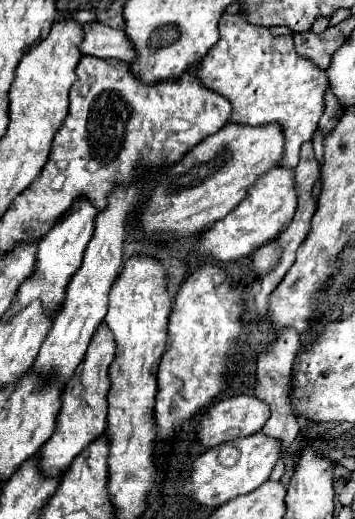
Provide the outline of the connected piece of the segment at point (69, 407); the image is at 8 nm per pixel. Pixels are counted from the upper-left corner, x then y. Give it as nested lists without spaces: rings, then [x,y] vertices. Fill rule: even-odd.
[[[101,324],[89,344],[89,350],[85,354],[83,364],[79,364],[71,384],[65,386],[63,394],[61,394],[61,410],[57,416],[57,428],[53,432],[53,436],[45,442],[45,446],[39,450],[39,468],[45,476],[57,478],[59,474],[63,474],[69,464],[73,462],[73,458],[77,454],[83,452],[83,448],[87,448],[93,440],[101,438],[105,434],[105,426],[107,426],[107,392],[109,392],[109,364],[113,362],[115,356],[115,340],[113,334],[107,330],[105,324]],[[75,382],[83,384],[83,392],[79,398],[71,396],[71,388],[75,386]]]

